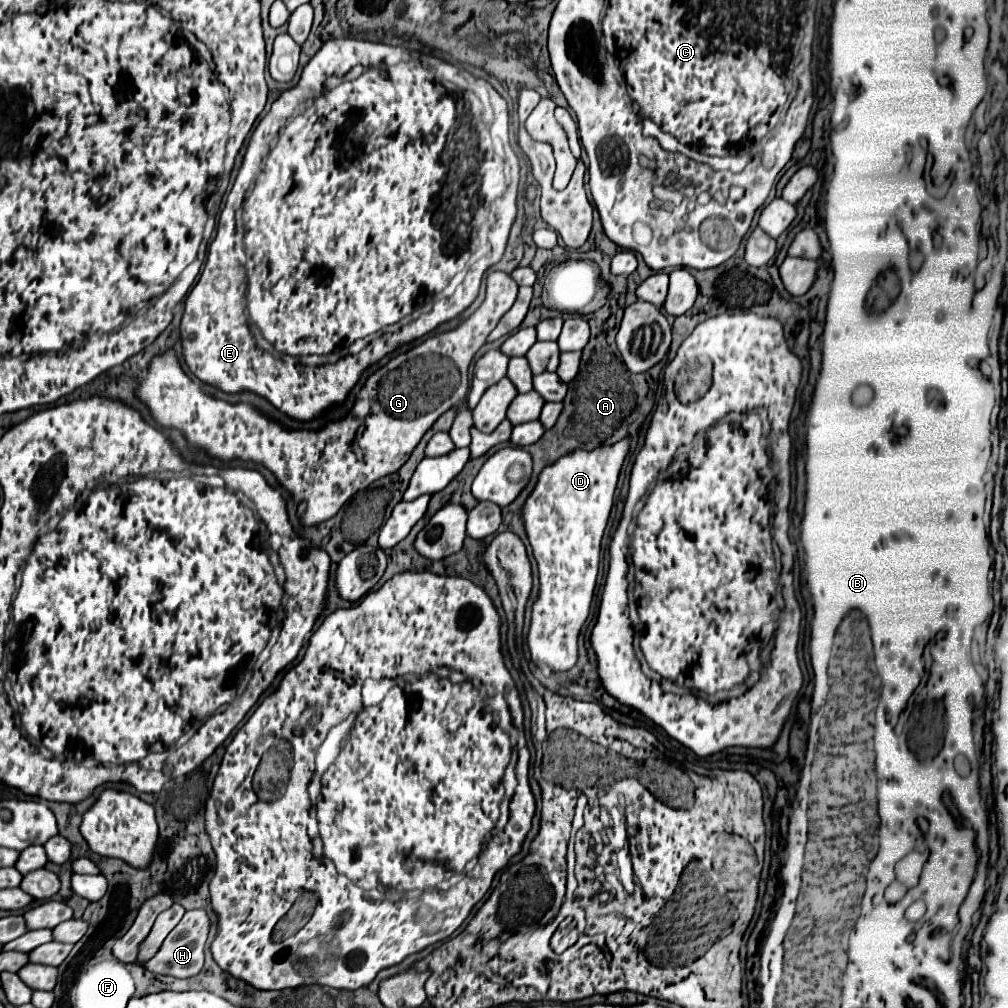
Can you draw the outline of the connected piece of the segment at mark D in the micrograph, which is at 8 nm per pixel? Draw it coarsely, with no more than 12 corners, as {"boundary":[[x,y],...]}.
{"boundary":[[628,440],[574,450],[526,500],[540,668],[578,660]]}

